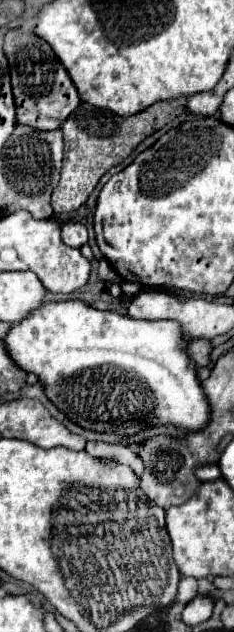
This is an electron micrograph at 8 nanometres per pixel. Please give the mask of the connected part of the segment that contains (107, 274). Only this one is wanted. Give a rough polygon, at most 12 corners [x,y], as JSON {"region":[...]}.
{"region":[[100,259],[98,275],[108,283],[120,281],[106,259]]}

